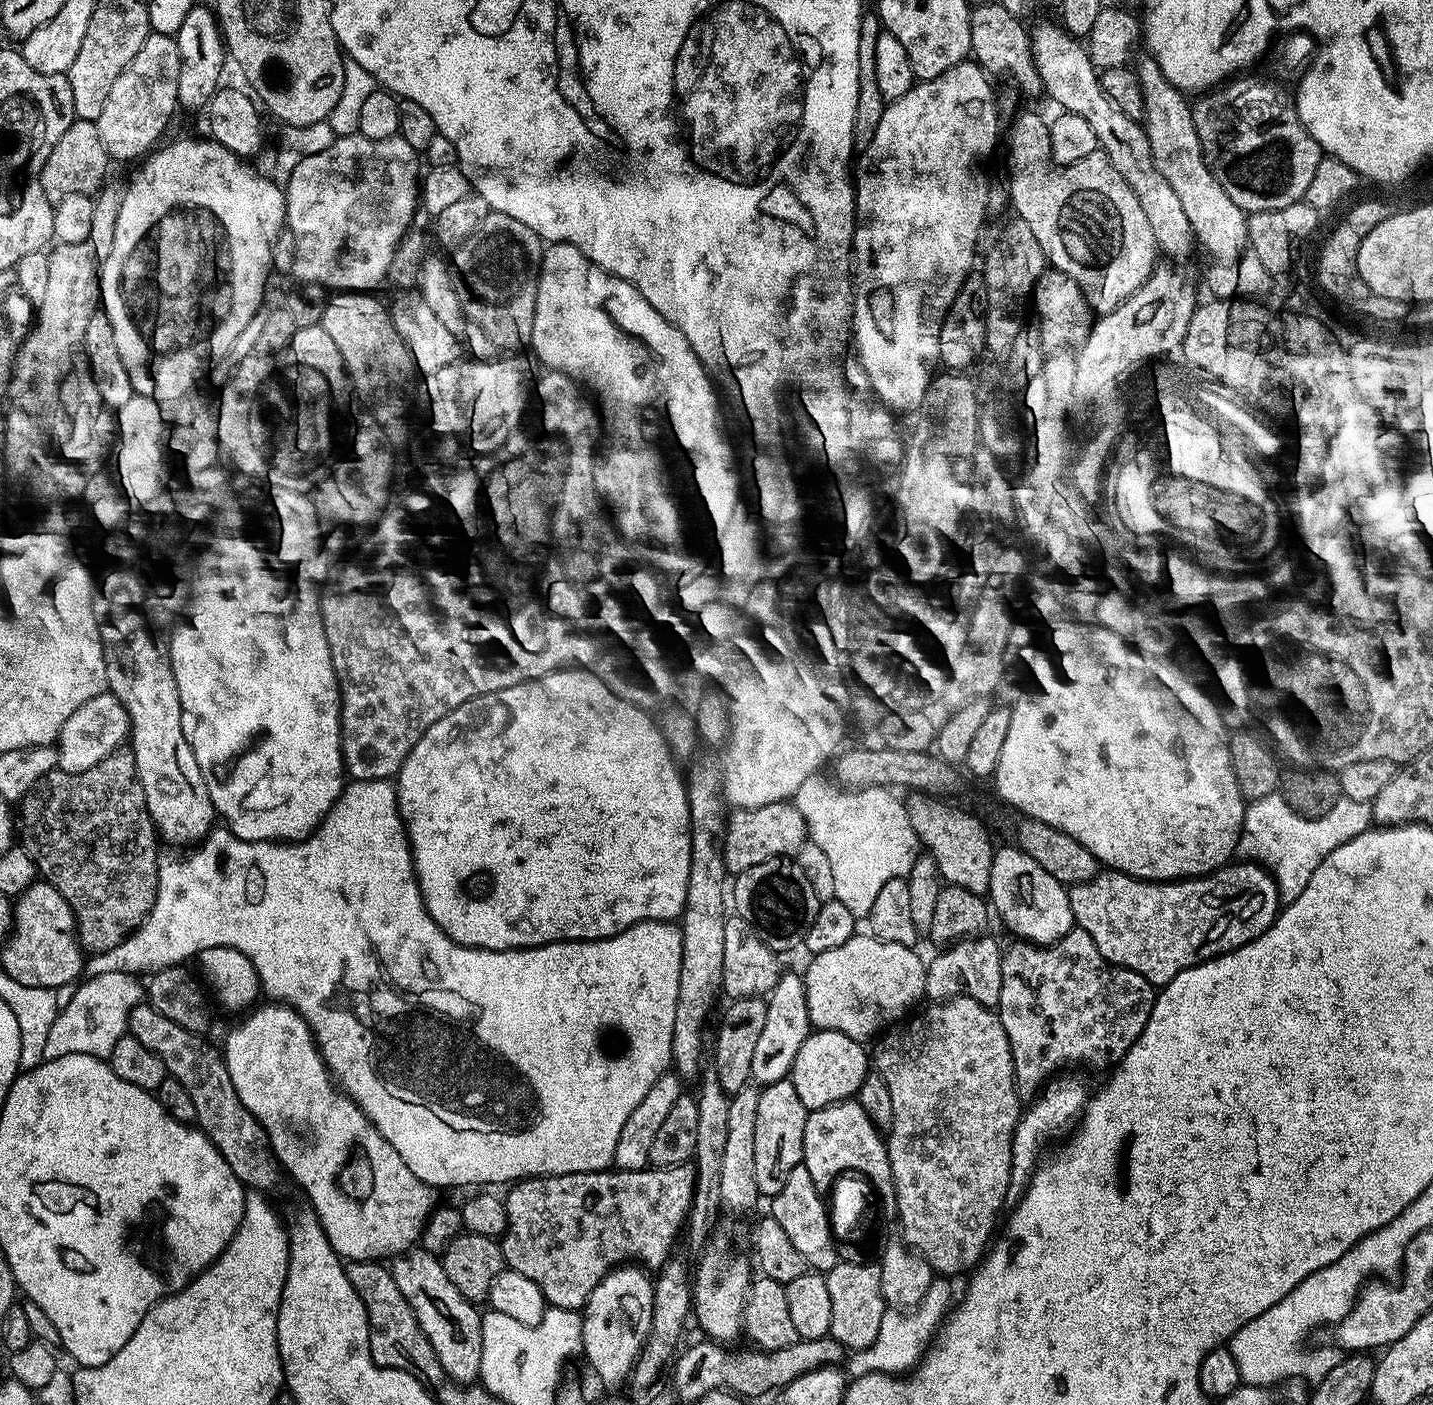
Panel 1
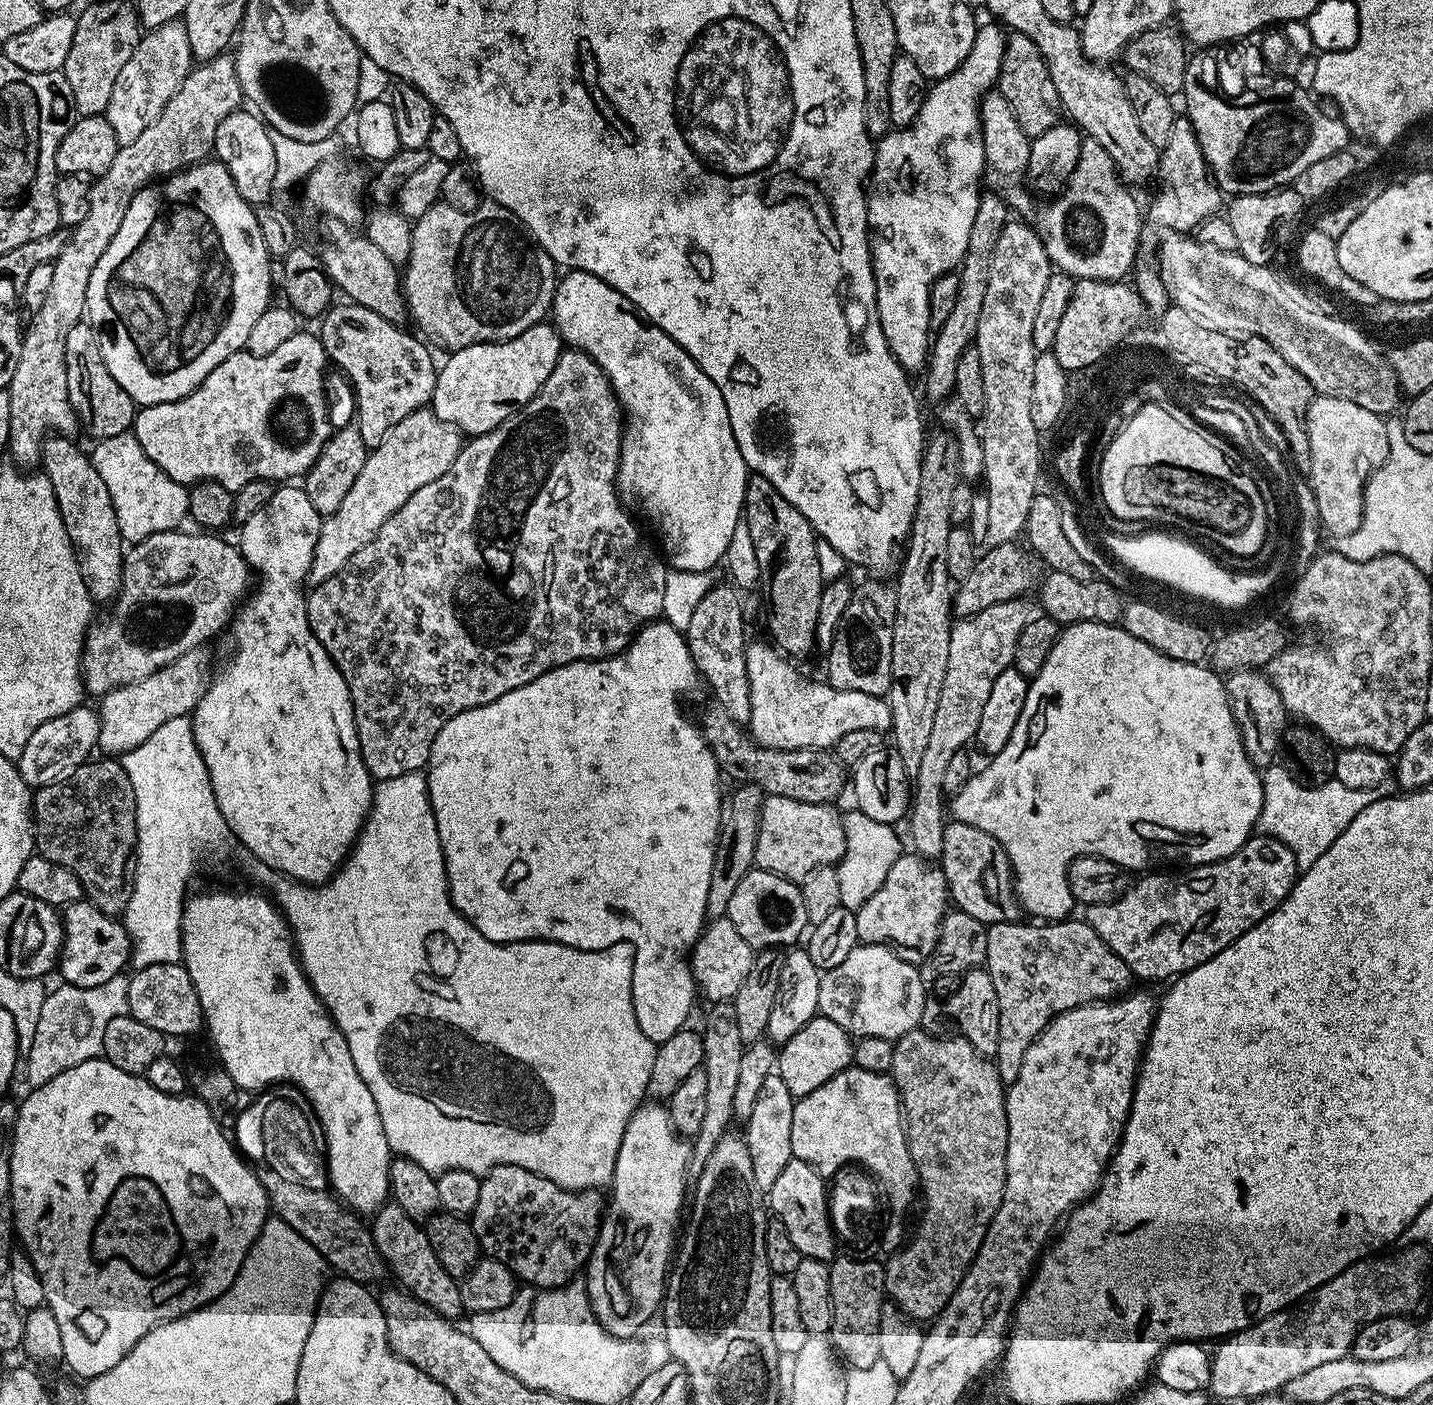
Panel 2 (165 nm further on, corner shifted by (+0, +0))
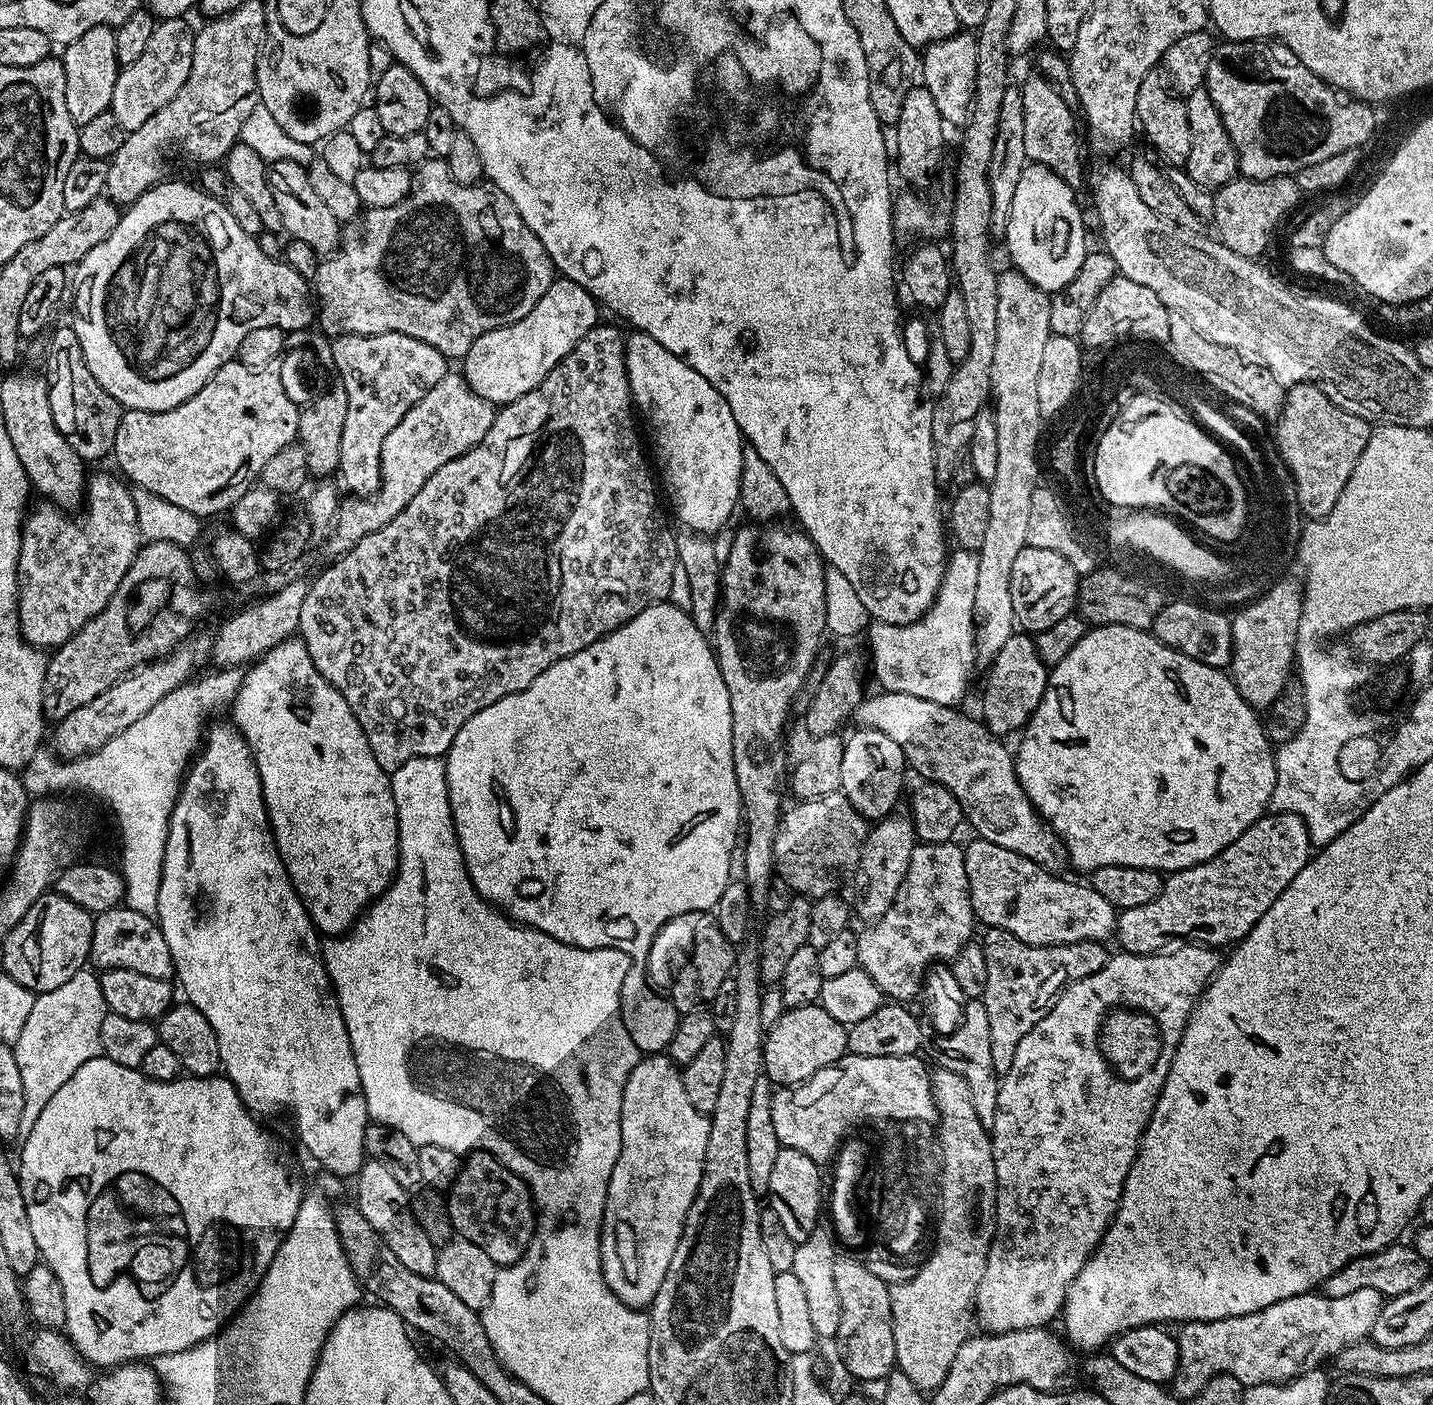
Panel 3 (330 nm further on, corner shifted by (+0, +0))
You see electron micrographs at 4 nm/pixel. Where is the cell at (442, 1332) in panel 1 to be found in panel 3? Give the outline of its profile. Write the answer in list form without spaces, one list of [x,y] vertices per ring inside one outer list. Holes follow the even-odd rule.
[[[365,1159],[354,1177],[354,1183],[356,1183],[355,1206],[358,1210],[362,1210],[362,1218],[366,1218],[370,1226],[374,1226],[378,1238],[382,1238],[386,1246],[390,1246],[390,1251],[412,1273],[435,1277],[438,1246],[430,1242],[430,1238],[426,1238],[426,1233],[422,1231],[422,1226],[418,1226],[412,1213],[409,1189],[398,1186],[398,1182],[390,1175],[388,1169],[370,1159]]]

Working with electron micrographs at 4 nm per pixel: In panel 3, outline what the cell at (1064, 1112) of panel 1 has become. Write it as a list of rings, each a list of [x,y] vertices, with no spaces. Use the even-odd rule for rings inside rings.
[[[1186,944],[1171,950],[1162,952],[1153,952],[1150,956],[1139,956],[1133,952],[1125,952],[1123,950],[1109,955],[1106,966],[1102,966],[1102,970],[1098,970],[1094,974],[1090,974],[1081,980],[1075,980],[1073,984],[1068,985],[1059,996],[1056,997],[1056,1004],[1046,1014],[1046,1018],[1042,1018],[1042,1022],[1038,1022],[1038,1026],[1034,1026],[1034,1030],[1030,1030],[1030,1034],[1026,1034],[1022,1038],[1022,1042],[1018,1042],[1018,1050],[1014,1050],[1014,1062],[1010,1066],[1010,1070],[1004,1076],[999,1077],[1000,1089],[998,1090],[998,1110],[994,1114],[994,1126],[990,1129],[992,1138],[992,1149],[994,1150],[994,1170],[996,1171],[996,1229],[994,1230],[994,1238],[990,1246],[990,1254],[986,1258],[986,1270],[982,1273],[982,1282],[978,1282],[978,1294],[974,1305],[974,1316],[980,1324],[985,1333],[993,1334],[996,1332],[1013,1332],[1014,1330],[1030,1330],[1031,1328],[1046,1328],[1053,1322],[1052,1319],[1059,1317],[1064,1310],[1064,1303],[1066,1302],[1066,1294],[1070,1290],[1070,1286],[1074,1282],[1074,1278],[1078,1278],[1078,1274],[1082,1270],[1082,1266],[1086,1266],[1086,1262],[1094,1254],[1094,1250],[1100,1245],[1100,1239],[1103,1238],[1104,1232],[1112,1224],[1112,1219],[1116,1216],[1116,1211],[1120,1205],[1122,1198],[1122,1190],[1126,1178],[1130,1174],[1130,1166],[1134,1162],[1134,1158],[1140,1149],[1140,1139],[1144,1136],[1146,1126],[1150,1122],[1150,1118],[1154,1114],[1154,1106],[1160,1097],[1162,1086],[1166,1082],[1166,1074],[1170,1074],[1170,1066],[1174,1062],[1174,1054],[1180,1045],[1180,1039],[1184,1036],[1184,1027],[1190,1018],[1192,1008],[1196,1005],[1197,997],[1200,993],[1208,987],[1208,981],[1212,979],[1220,970],[1222,963],[1221,957],[1216,957],[1217,949],[1212,946],[1205,946],[1203,944]]]

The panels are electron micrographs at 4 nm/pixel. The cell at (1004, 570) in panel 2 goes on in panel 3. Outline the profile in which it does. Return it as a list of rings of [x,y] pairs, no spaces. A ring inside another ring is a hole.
[[[1025,546],[1014,558],[1010,594],[1016,615],[1016,623],[1025,633],[1035,634],[1054,626],[1061,618],[1073,615],[1082,577],[1054,550],[1038,550]]]

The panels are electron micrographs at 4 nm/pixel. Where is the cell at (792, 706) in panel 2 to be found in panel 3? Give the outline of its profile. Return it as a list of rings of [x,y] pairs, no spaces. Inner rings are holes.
[[[877,691],[877,696],[869,695],[861,700],[854,713],[854,720],[860,728],[869,728],[882,733],[890,742],[898,742],[907,767],[912,768],[921,777],[921,781],[929,784],[941,784],[958,798],[958,806],[964,812],[964,820],[973,828],[975,835],[986,842],[994,842],[994,846],[1006,846],[1006,850],[1014,850],[1014,854],[1022,854],[1036,864],[1043,864],[1048,872],[1063,873],[1069,867],[1068,852],[1064,844],[1056,837],[1055,830],[1042,819],[1030,798],[1022,790],[1016,773],[1016,762],[1013,753],[1001,737],[990,731],[983,722],[964,712],[959,707],[939,705],[938,702],[916,698],[912,693],[898,694]]]

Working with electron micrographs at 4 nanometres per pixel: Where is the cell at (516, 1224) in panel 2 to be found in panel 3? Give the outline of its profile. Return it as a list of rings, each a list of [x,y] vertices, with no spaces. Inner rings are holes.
[[[470,1152],[463,1157],[458,1178],[454,1178],[451,1188],[446,1193],[446,1199],[453,1233],[461,1240],[474,1242],[474,1246],[479,1246],[498,1266],[516,1264],[528,1245],[533,1243],[537,1210],[532,1202],[532,1192],[522,1177],[514,1174],[489,1152]]]

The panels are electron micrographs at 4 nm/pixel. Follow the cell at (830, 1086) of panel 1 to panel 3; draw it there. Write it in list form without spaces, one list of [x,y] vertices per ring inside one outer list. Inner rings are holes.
[[[819,1003],[784,1011],[782,1018],[764,1037],[764,1071],[776,1086],[791,1086],[809,1080],[818,1070],[838,1063],[848,1052],[848,1030],[838,1023]]]

